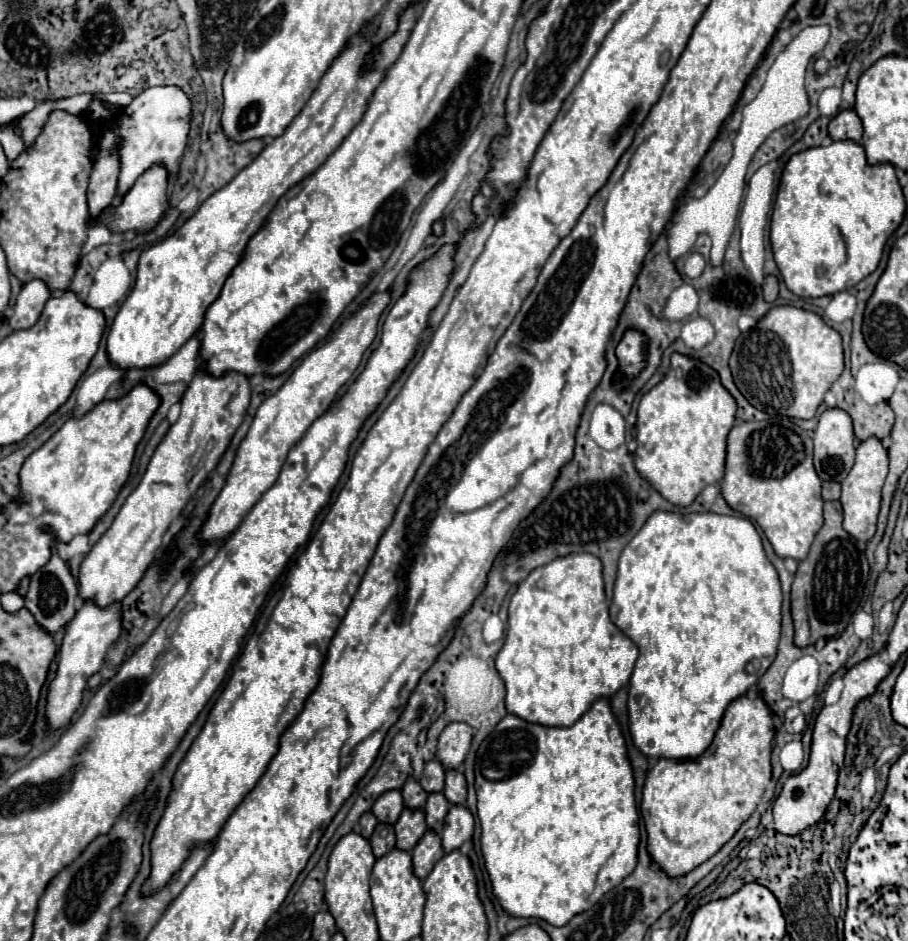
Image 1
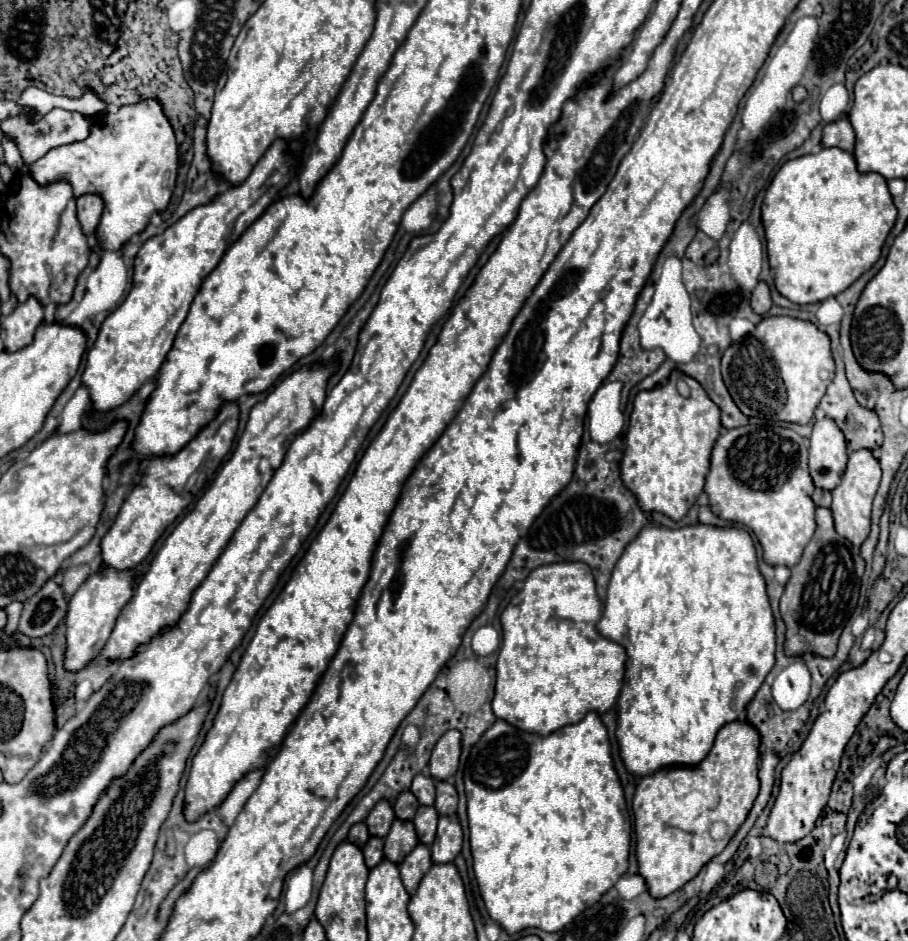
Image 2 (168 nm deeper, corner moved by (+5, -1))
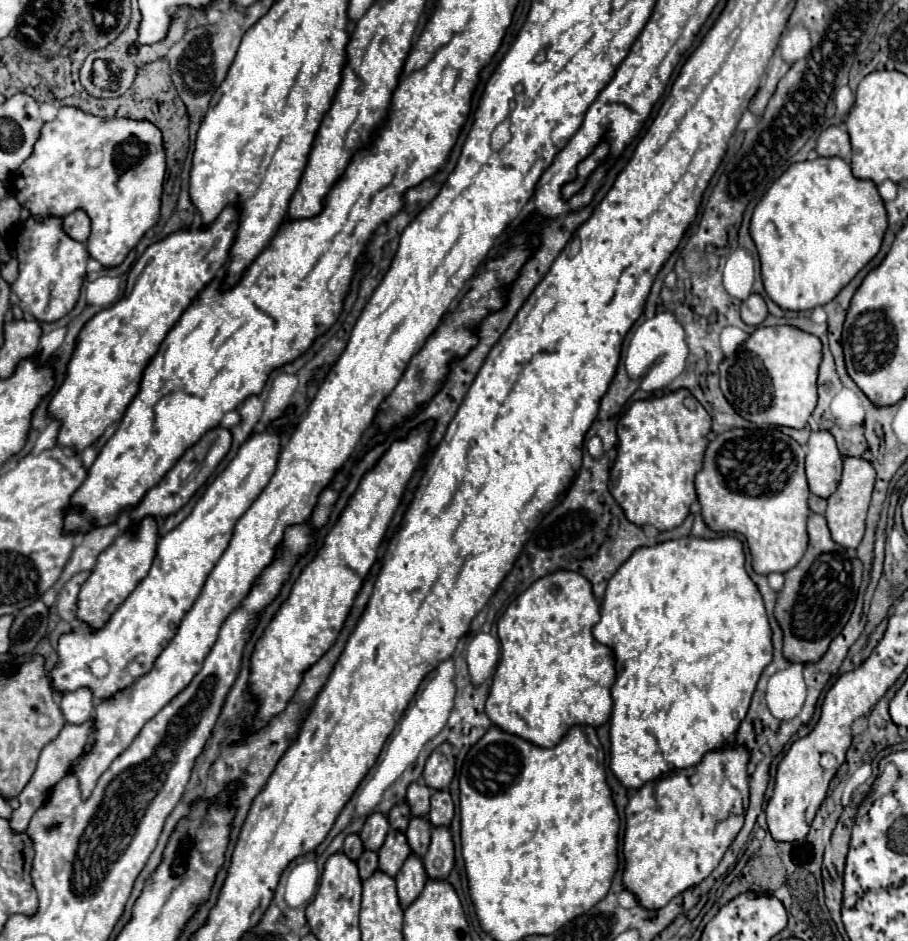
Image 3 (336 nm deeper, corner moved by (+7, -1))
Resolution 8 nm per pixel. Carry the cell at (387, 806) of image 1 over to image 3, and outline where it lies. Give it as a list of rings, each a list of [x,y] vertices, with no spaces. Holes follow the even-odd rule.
[[[372,812],[366,822],[364,822],[364,828],[360,832],[360,838],[364,842],[364,848],[366,850],[378,850],[382,844],[384,844],[384,838],[388,834],[388,818],[380,812]]]

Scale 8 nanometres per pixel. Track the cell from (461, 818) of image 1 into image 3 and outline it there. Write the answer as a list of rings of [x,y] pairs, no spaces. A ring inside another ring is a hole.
[[[436,826],[432,830],[432,842],[422,862],[430,878],[440,878],[440,880],[448,878],[454,866],[454,844],[452,844],[452,834],[446,826]]]

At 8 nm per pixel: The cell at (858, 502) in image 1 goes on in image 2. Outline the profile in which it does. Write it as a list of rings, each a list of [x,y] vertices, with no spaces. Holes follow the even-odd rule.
[[[856,450],[848,458],[848,468],[842,476],[842,482],[832,490],[832,516],[834,516],[834,526],[840,536],[850,540],[853,546],[861,546],[868,538],[870,532],[870,510],[872,510],[872,500],[880,484],[880,464],[872,456],[870,450]]]

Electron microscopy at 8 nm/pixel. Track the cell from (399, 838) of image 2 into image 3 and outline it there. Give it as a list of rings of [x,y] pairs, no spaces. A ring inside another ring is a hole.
[[[390,828],[386,842],[378,850],[378,856],[380,856],[380,870],[386,872],[388,876],[396,876],[400,866],[404,864],[406,856],[410,856],[410,846],[408,846],[406,834]]]

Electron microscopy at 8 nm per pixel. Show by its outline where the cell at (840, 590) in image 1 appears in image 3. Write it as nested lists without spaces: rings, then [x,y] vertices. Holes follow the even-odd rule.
[[[810,514],[808,518],[810,544],[802,560],[788,570],[784,588],[778,594],[774,616],[784,632],[784,658],[790,662],[818,662],[830,642],[846,626],[856,594],[862,582],[862,562],[854,550],[836,544],[830,538],[826,518],[822,514]]]

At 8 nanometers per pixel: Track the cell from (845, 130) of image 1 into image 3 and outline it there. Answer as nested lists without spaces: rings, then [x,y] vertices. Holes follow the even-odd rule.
[[[830,126],[818,136],[816,152],[820,156],[840,156],[850,160],[850,136],[842,126]]]

